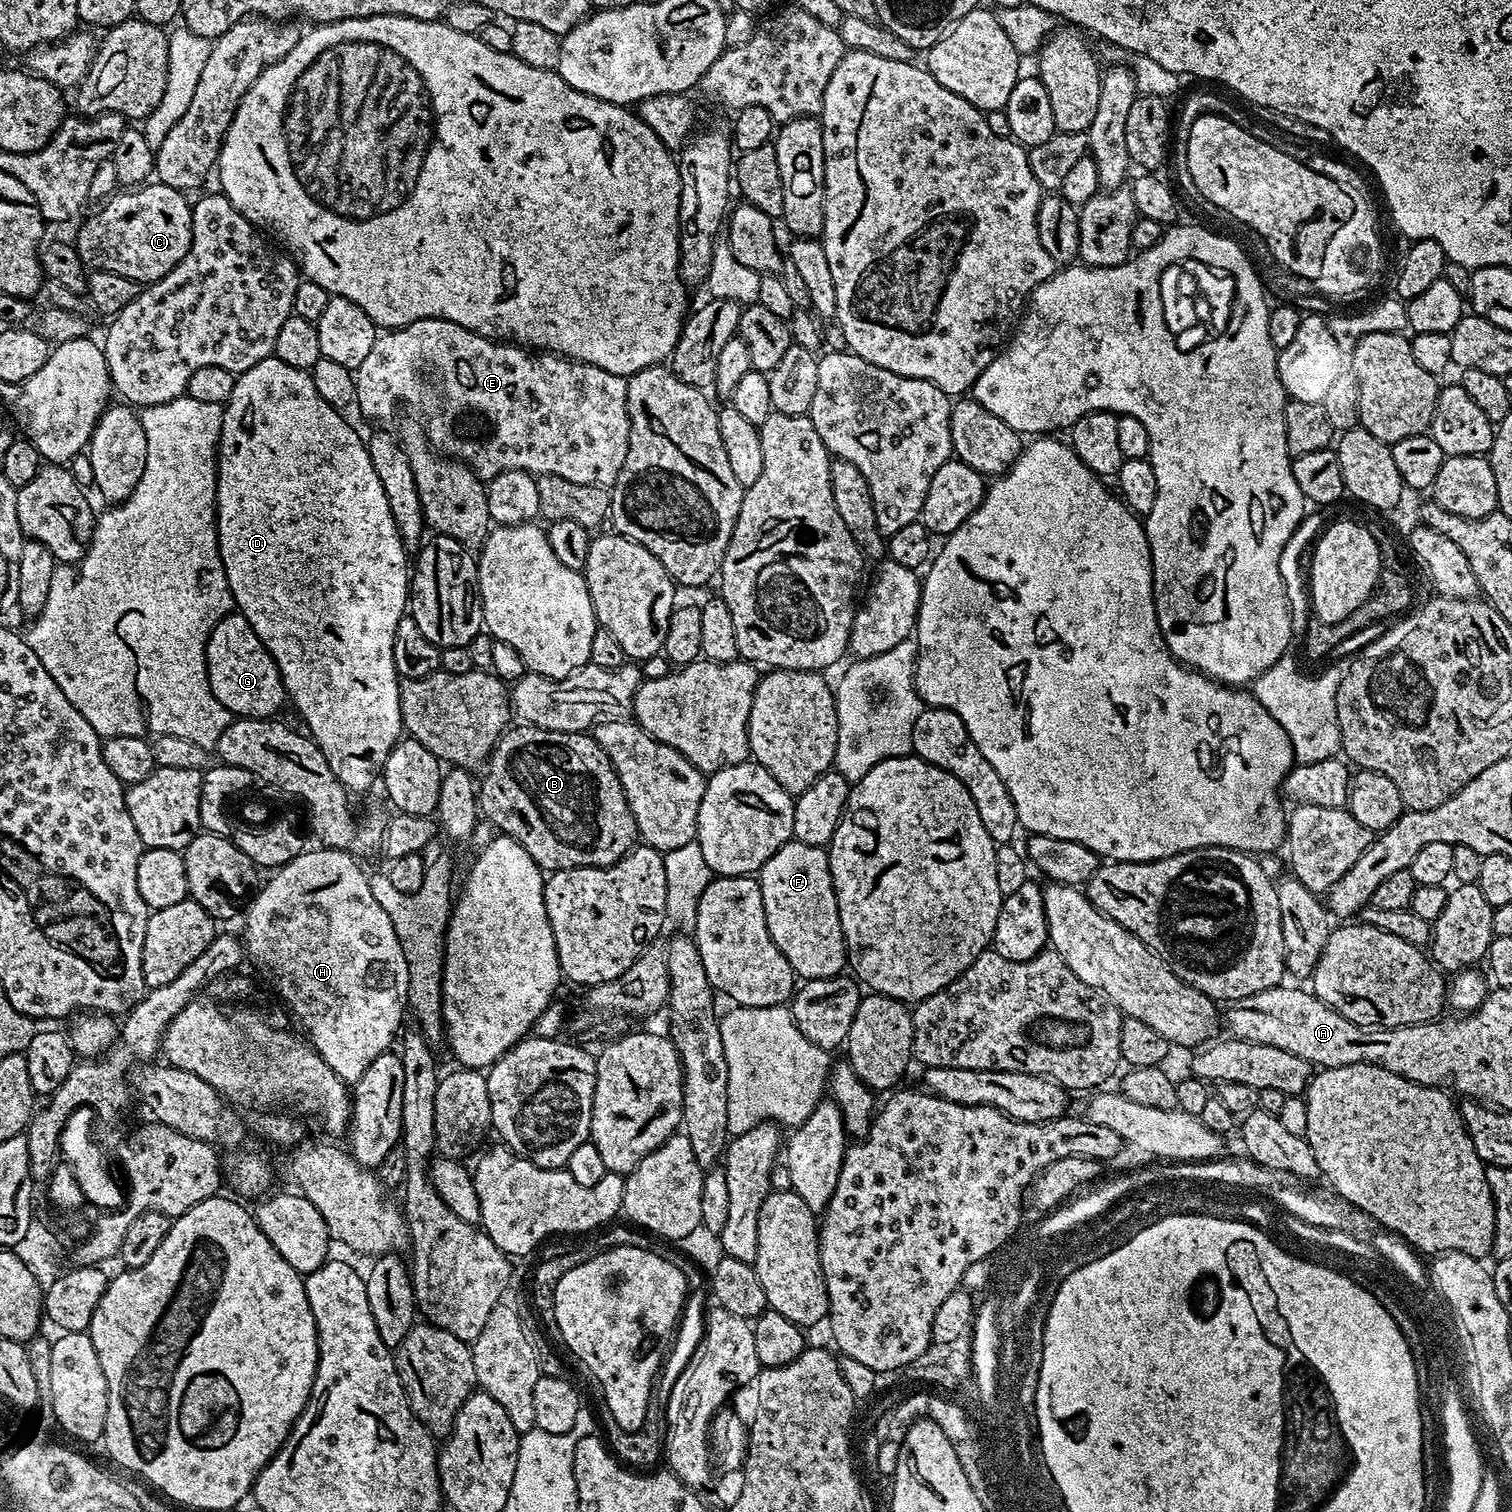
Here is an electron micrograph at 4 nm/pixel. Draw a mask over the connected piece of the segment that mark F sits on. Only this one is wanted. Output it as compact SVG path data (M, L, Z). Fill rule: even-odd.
M793 838L760 867L758 879L770 938L797 977L809 981L841 975L846 968L846 949L827 851Z

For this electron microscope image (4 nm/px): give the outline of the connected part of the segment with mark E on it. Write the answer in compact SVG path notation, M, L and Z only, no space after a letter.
M419 320L405 328L395 330L384 330L377 335L374 346L370 346L370 354L362 361L362 366L354 369L356 378L355 403L360 404L364 412L384 412L396 404L396 396L400 400L416 400L424 396L428 388L424 385L424 371L429 368L432 371L432 380L440 391L440 397L436 400L436 413L426 423L428 443L435 451L449 457L455 458L468 465L481 480L487 482L502 474L506 470L523 470L531 472L533 476L557 476L566 478L566 482L578 482L586 486L598 486L599 488L611 489L616 483L618 474L626 462L626 450L630 446L630 414L626 402L627 379L618 374L610 374L610 370L602 370L593 364L583 364L581 360L573 360L555 354L541 354L536 350L529 350L523 346L487 340L486 337L478 335L477 332L466 330L449 320Z

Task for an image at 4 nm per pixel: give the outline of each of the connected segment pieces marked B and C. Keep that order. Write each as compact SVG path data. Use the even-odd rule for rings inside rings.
M512 726L505 731L492 749L492 755L488 757L483 772L484 777L480 776L478 780L479 815L489 820L497 833L514 838L514 842L518 842L518 846L522 846L522 850L526 850L526 854L530 854L530 858L534 858L534 862L545 873L561 872L563 868L610 868L637 847L636 819L630 810L630 802L626 802L622 782L612 768L610 758L604 753L602 746L598 746L595 735L588 732L551 732L541 728Z
M159 182L117 191L81 226L74 239L77 254L92 270L122 274L144 286L160 280L190 250L192 204L188 199L185 193Z

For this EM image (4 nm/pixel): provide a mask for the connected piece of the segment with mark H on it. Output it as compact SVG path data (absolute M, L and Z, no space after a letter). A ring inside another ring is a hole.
M316 846L316 849L301 852L298 858L294 858L286 866L275 869L268 881L263 881L262 887L253 896L251 904L246 909L244 920L244 932L242 931L242 943L246 949L246 956L249 961L253 960L262 971L268 975L270 983L276 987L278 995L284 999L288 1012L300 1023L299 1031L306 1034L306 1039L313 1050L338 1074L338 1078L349 1086L355 1086L358 1078L366 1074L370 1062L378 1058L378 1054L389 1051L397 1043L398 1033L401 1031L400 1023L406 1020L406 1009L408 1008L408 991L410 990L410 970L399 944L398 934L395 933L394 923L390 922L390 914L378 906L378 898L370 894L368 876L360 869L360 864L355 855L345 852L343 848L325 848Z

